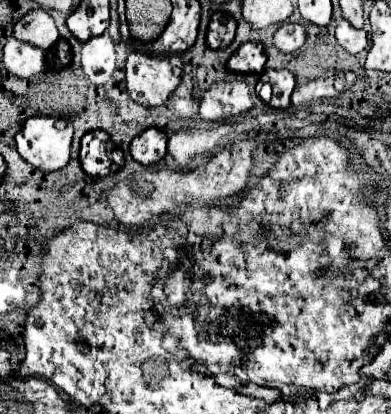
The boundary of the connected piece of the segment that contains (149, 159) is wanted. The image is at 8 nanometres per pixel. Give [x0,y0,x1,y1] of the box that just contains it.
[131,127,167,165]

